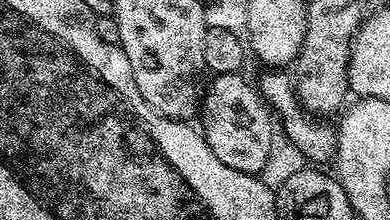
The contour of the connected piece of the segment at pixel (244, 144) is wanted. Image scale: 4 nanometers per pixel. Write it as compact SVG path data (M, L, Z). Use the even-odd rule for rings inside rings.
M237 72L210 78L203 94L201 132L213 155L217 155L221 163L225 163L225 167L233 167L233 171L259 175L265 167L265 159L269 159L269 151L273 144L273 113L260 96L259 89L252 82L250 85L243 76L242 72Z

